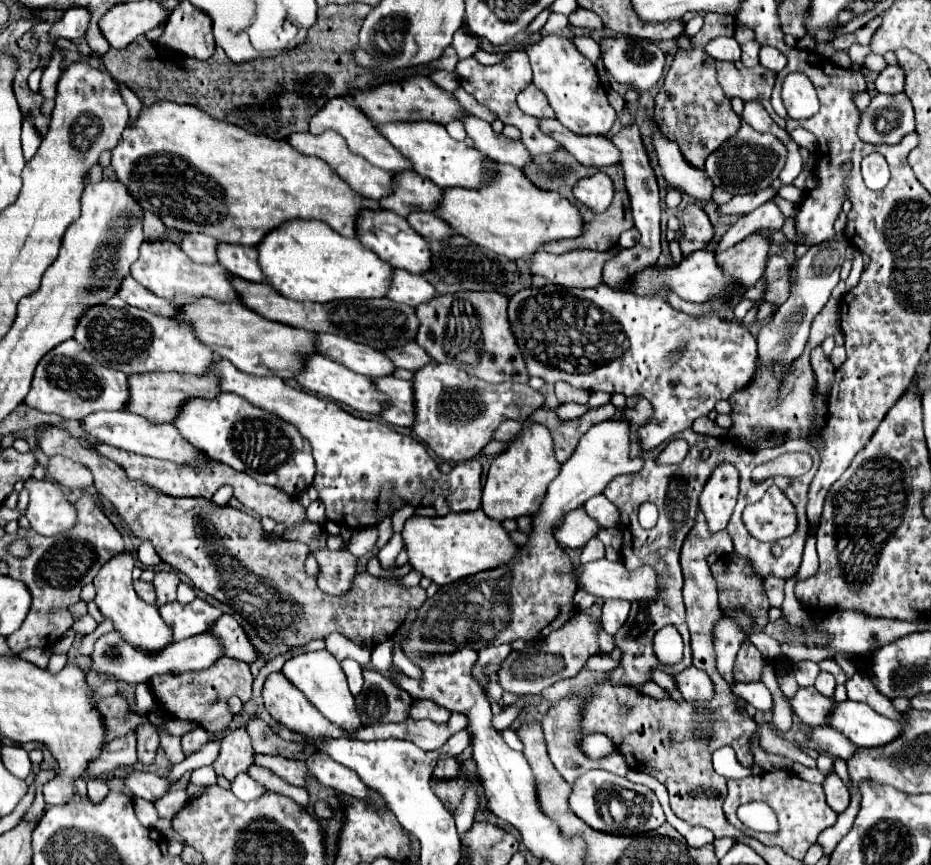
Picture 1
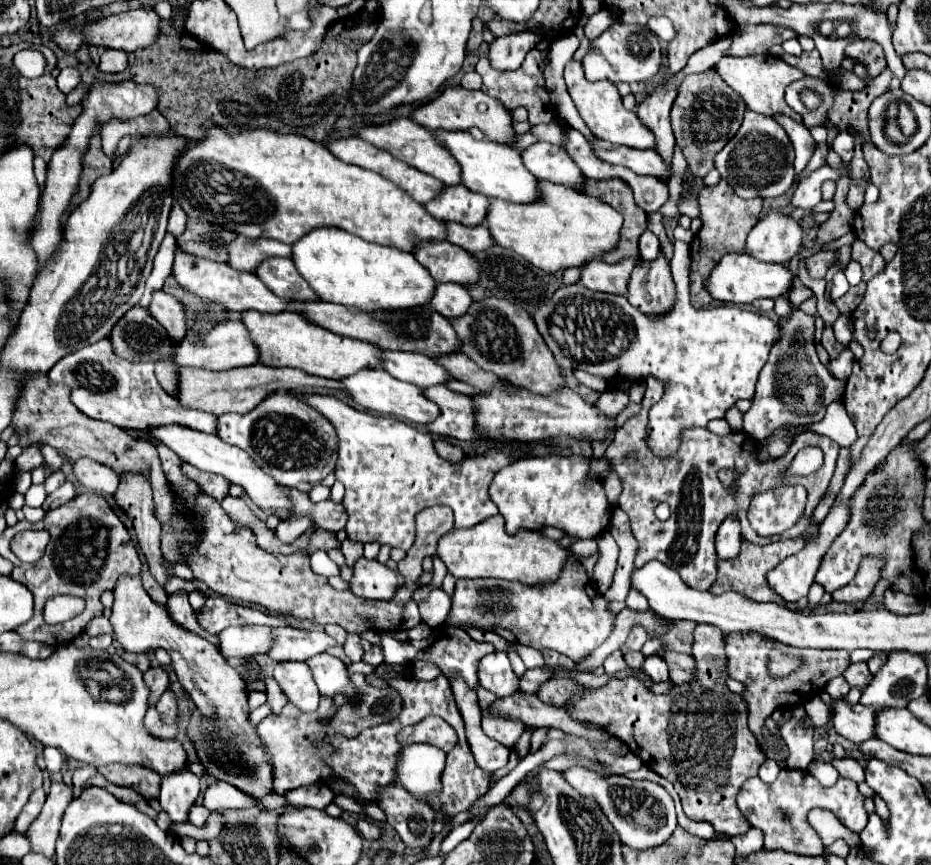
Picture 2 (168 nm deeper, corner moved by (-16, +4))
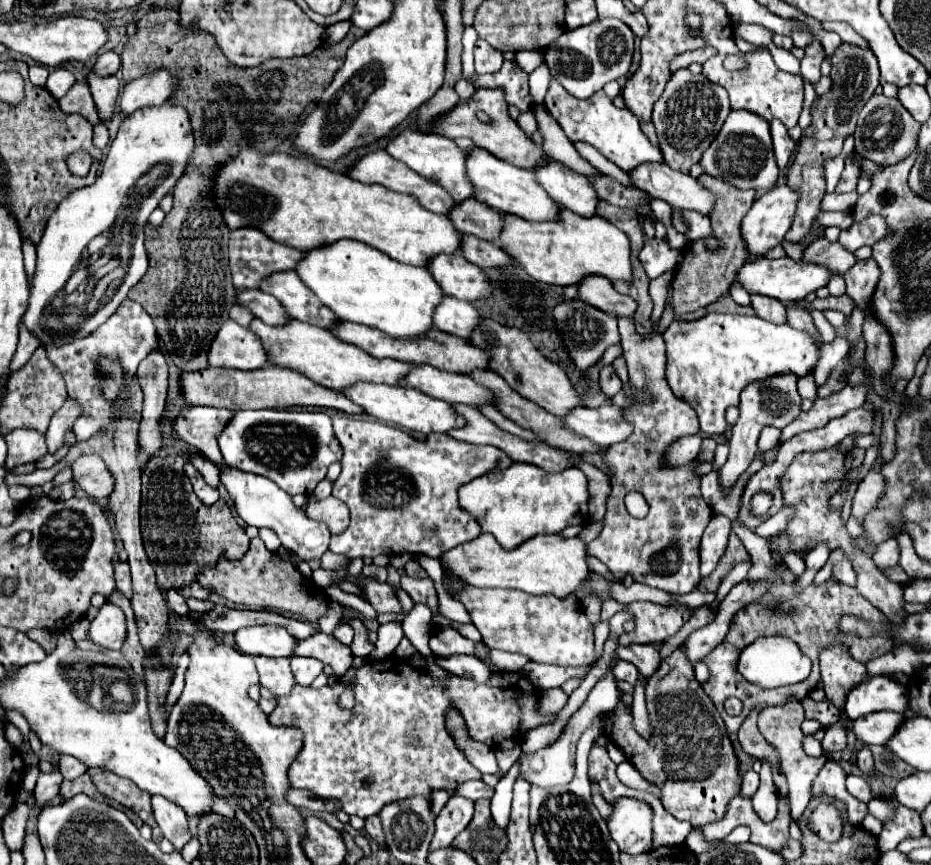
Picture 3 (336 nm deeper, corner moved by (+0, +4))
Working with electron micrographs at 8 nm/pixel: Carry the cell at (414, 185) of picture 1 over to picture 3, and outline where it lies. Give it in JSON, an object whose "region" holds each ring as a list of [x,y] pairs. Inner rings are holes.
{"region":[[[466,199],[458,203],[450,211],[450,221],[454,227],[464,233],[464,235],[476,235],[486,241],[498,241],[500,229],[502,229],[502,213],[496,213],[496,209],[476,201],[476,199]]]}

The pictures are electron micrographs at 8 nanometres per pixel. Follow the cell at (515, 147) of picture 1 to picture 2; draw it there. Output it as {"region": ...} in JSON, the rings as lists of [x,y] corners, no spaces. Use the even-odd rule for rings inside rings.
{"region":[[[534,143],[522,151],[524,167],[530,169],[538,179],[546,179],[552,183],[562,183],[580,191],[580,183],[584,183],[582,171],[574,165],[574,161],[566,155],[566,151],[552,143]]]}

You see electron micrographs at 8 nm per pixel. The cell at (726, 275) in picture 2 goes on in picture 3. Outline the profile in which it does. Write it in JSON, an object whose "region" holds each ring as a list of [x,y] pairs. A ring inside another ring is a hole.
{"region":[[[782,257],[782,259],[756,259],[756,261],[748,261],[744,263],[744,267],[738,271],[736,279],[746,287],[748,293],[758,293],[758,295],[766,295],[766,297],[774,297],[782,303],[788,301],[800,301],[804,299],[808,293],[818,291],[820,287],[826,287],[828,281],[832,279],[832,275],[836,275],[834,271],[830,271],[824,265],[816,265],[816,263],[804,263],[804,261],[792,261],[790,257]]]}

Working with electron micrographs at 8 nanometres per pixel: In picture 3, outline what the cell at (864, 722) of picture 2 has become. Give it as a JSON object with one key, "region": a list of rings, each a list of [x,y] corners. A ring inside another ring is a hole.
{"region":[[[878,711],[852,721],[852,731],[864,745],[886,745],[886,741],[896,733],[896,729],[900,729],[904,719],[906,717],[902,713]]]}

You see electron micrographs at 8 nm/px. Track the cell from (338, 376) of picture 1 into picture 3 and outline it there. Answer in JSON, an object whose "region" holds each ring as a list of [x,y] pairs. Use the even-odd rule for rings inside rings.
{"region":[[[356,383],[344,391],[344,395],[360,405],[368,415],[372,415],[378,421],[384,421],[386,425],[404,427],[406,431],[418,431],[418,433],[448,433],[450,429],[464,427],[464,419],[454,411],[452,405],[434,399],[418,389],[408,387],[392,387],[392,385],[374,385],[374,383]]]}

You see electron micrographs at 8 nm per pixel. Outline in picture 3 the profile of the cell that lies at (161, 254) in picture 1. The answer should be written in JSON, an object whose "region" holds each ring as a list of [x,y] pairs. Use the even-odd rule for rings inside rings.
{"region":[[[238,291],[238,303],[248,307],[258,319],[266,325],[284,325],[290,321],[290,315],[284,311],[282,303],[264,291]]]}

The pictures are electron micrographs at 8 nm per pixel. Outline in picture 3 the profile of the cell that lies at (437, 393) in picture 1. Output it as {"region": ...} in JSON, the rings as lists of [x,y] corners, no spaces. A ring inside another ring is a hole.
{"region":[[[604,405],[598,409],[578,407],[572,409],[562,421],[578,435],[602,447],[620,443],[632,433],[632,425],[624,421],[624,409],[618,405]]]}

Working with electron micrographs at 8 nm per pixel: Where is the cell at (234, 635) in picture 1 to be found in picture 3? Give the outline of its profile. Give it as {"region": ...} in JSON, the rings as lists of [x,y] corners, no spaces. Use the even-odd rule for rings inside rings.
{"region":[[[322,631],[314,633],[312,637],[298,641],[294,655],[314,657],[322,661],[324,665],[330,665],[334,669],[334,677],[340,679],[350,667],[352,667],[352,651],[348,645],[342,645],[332,635],[326,635]]]}

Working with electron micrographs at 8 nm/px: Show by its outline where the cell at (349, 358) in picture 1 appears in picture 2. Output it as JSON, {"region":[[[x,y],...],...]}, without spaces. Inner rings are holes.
{"region":[[[380,351],[380,369],[390,373],[392,377],[418,385],[438,385],[450,379],[444,367],[434,363],[430,357],[420,353],[396,353],[396,351]]]}

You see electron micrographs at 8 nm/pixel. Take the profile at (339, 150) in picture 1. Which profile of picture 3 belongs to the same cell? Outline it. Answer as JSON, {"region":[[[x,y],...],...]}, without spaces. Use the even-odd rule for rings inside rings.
{"region":[[[374,151],[364,155],[352,169],[350,169],[350,177],[362,183],[376,183],[376,185],[384,185],[386,189],[398,191],[398,193],[410,193],[414,197],[418,197],[420,205],[426,207],[428,211],[434,213],[442,213],[448,215],[452,211],[452,205],[456,205],[456,201],[452,199],[452,195],[448,195],[436,181],[430,181],[422,175],[418,175],[416,171],[412,171],[410,167],[406,167],[402,161],[396,161],[394,157],[390,157],[386,151]]]}

